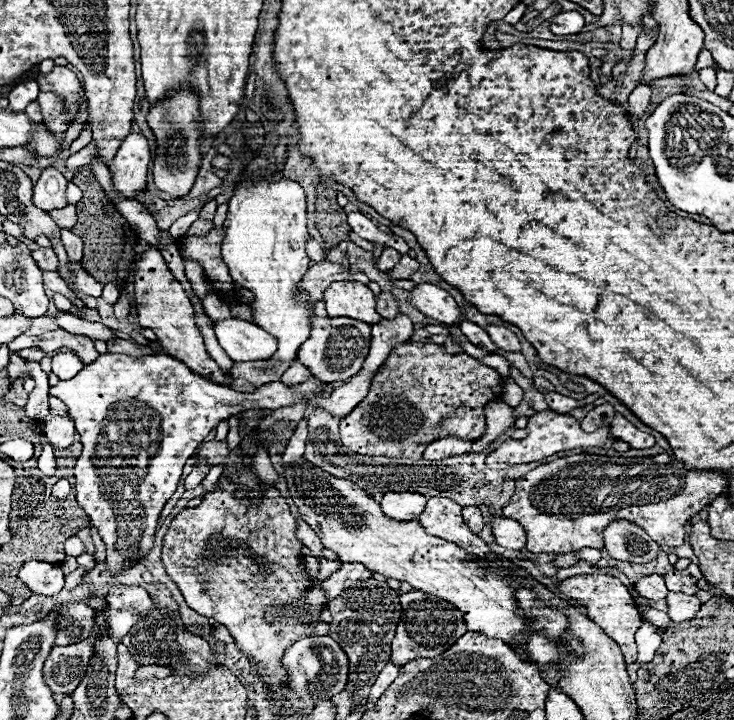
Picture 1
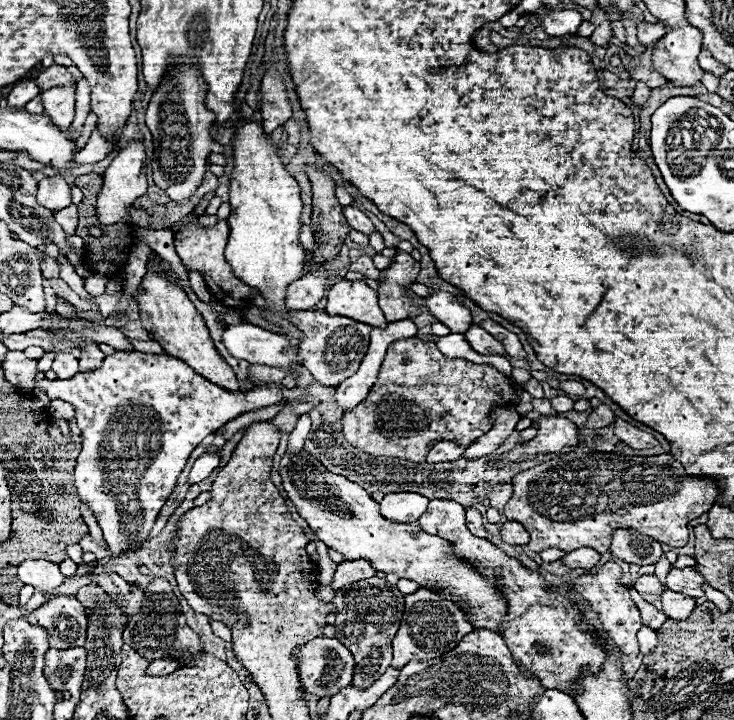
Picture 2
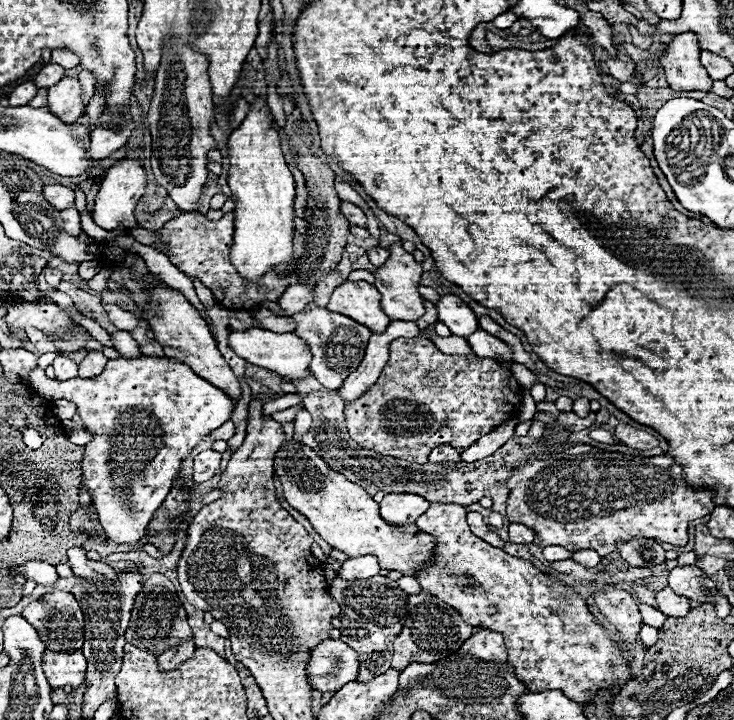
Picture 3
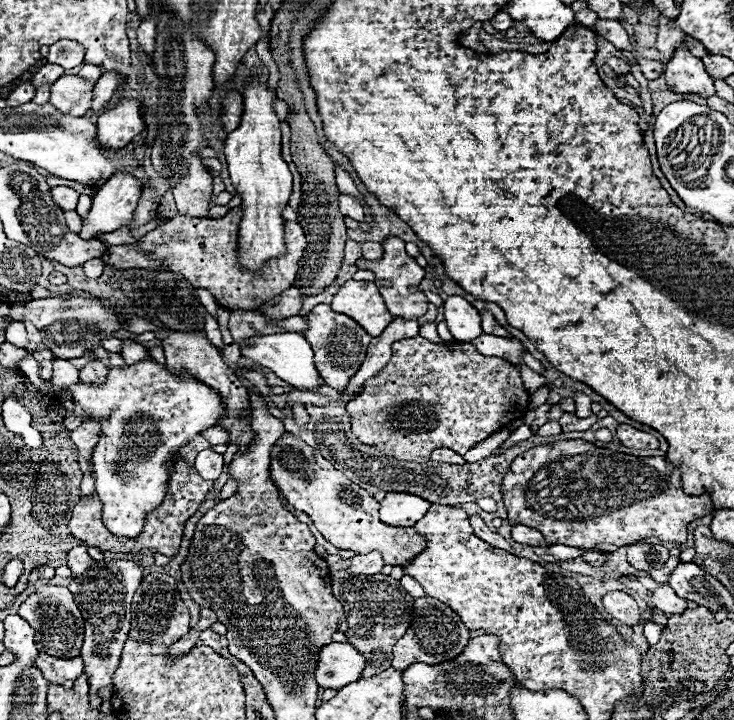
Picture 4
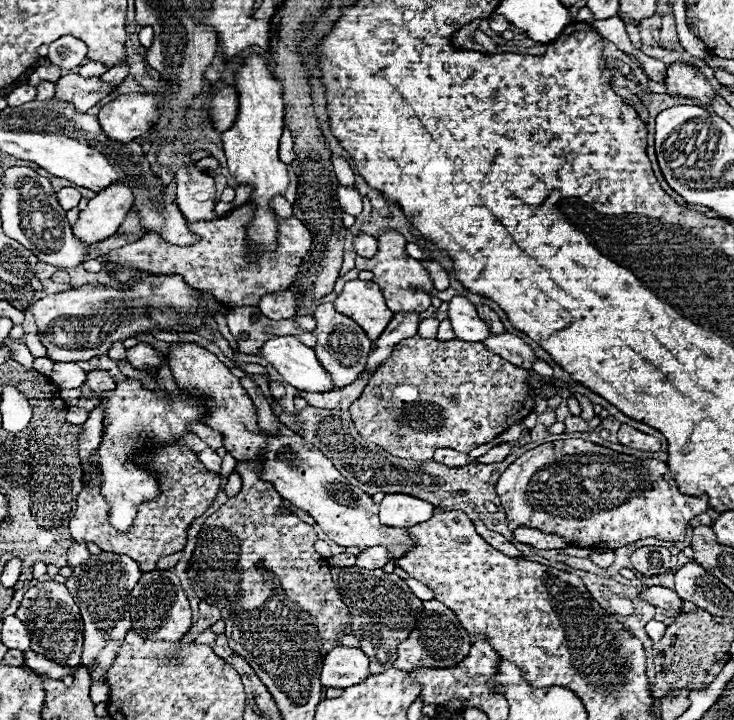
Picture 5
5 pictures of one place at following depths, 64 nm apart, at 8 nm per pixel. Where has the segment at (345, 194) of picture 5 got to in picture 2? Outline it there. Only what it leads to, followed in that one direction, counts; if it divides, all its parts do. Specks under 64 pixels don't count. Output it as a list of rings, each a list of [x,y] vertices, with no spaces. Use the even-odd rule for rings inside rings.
[[[346,206],[346,208],[344,208],[344,216],[346,216],[348,224],[350,224],[354,230],[358,230],[358,232],[362,232],[362,234],[366,234],[366,236],[372,236],[372,234],[376,232],[374,224],[370,222],[370,218],[368,218],[362,210],[352,208],[352,206]]]

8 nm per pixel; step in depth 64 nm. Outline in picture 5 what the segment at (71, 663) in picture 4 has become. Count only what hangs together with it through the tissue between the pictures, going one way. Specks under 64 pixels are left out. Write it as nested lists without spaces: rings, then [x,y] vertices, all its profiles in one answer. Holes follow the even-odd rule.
[[[32,650],[23,652],[25,664],[27,667],[44,674],[46,678],[54,678],[54,680],[62,680],[64,676],[72,676],[74,670],[78,670],[78,666],[62,666],[62,664],[56,664],[54,660],[37,654]]]

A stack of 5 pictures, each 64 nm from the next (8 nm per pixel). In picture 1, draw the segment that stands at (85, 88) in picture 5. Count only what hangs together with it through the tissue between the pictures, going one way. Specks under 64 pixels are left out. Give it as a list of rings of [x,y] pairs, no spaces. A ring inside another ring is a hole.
[[[40,92],[36,98],[40,112],[42,112],[42,120],[46,124],[46,128],[50,132],[66,132],[68,128],[68,120],[64,116],[64,108],[62,108],[62,98],[52,94],[52,92]]]

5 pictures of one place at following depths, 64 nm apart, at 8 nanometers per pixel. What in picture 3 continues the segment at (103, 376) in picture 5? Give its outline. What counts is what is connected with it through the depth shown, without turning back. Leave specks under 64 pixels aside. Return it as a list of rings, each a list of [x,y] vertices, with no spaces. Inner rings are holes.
[[[90,350],[78,367],[78,376],[80,378],[94,378],[94,376],[98,376],[98,372],[104,370],[104,366],[106,366],[106,356],[102,352]]]

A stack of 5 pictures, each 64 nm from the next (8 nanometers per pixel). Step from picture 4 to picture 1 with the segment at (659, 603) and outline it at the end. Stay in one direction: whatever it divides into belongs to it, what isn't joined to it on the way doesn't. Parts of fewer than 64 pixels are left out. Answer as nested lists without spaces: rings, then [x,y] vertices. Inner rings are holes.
[[[668,592],[666,602],[668,602],[668,616],[670,616],[674,622],[692,620],[692,618],[696,616],[696,612],[700,610],[700,606],[702,606],[702,602],[698,600],[698,596],[674,594],[674,592]]]

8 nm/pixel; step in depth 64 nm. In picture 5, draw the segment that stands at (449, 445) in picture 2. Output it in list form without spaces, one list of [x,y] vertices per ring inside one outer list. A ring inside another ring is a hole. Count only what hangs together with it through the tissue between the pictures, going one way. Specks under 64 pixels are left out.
[[[438,448],[438,450],[434,452],[434,458],[432,458],[432,460],[442,462],[442,464],[446,464],[446,466],[464,466],[466,462],[470,462],[466,454],[460,454],[460,452],[452,450],[452,448]]]

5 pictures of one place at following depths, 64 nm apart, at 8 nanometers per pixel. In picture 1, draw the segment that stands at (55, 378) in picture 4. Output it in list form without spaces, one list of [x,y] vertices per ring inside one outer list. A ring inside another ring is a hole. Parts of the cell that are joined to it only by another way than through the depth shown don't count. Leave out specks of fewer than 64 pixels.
[[[62,352],[62,354],[56,354],[52,358],[52,372],[60,378],[60,380],[66,380],[66,378],[74,378],[74,374],[78,374],[78,370],[82,370],[82,362],[76,354],[72,352]]]

